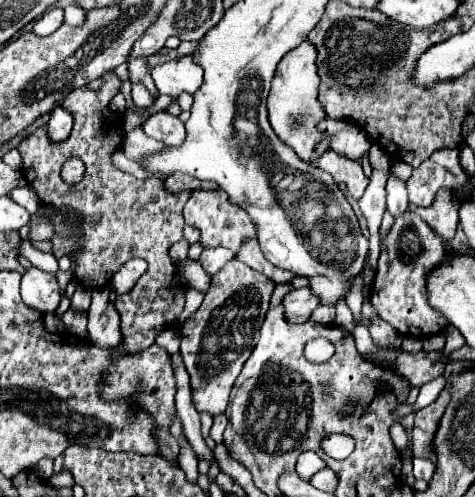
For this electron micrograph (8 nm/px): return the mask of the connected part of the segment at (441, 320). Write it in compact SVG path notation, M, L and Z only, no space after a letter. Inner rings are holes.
M411 208L397 216L387 238L383 240L379 268L373 280L369 302L375 314L389 322L403 336L427 338L445 330L449 326L447 318L427 302L427 276L437 264L443 262L443 258L443 240L425 220L421 220Z

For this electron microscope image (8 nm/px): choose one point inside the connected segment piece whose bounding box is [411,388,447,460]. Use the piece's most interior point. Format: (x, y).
(427, 419)

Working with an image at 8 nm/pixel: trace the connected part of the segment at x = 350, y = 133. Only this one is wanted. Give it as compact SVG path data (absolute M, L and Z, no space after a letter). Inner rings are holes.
M325 118L325 120L317 122L317 128L323 136L329 136L329 150L337 152L339 156L343 156L347 160L361 162L361 156L371 146L371 142L369 142L371 138L367 136L367 132L363 132L361 128L347 124L343 120Z

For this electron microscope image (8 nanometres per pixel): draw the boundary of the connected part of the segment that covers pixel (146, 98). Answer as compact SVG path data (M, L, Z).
M131 83L132 86L132 100L137 108L149 108L153 106L153 96L151 92L141 83Z

